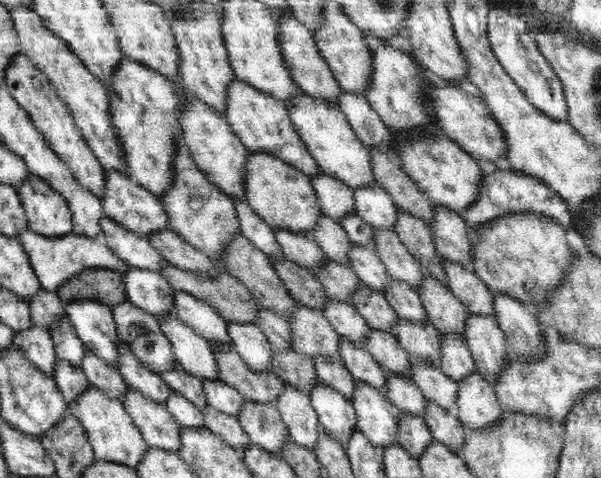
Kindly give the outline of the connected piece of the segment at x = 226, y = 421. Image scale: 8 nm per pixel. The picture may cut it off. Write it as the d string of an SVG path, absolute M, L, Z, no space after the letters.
M209 404L202 412L204 413L206 426L227 445L237 450L247 449L252 446L249 436L241 427L237 417L221 413Z

